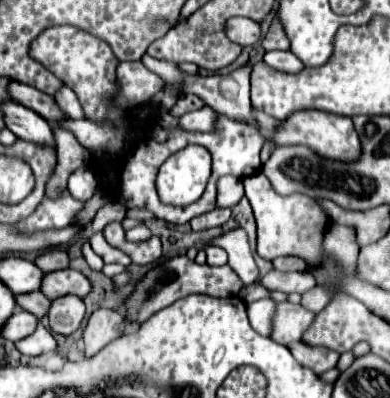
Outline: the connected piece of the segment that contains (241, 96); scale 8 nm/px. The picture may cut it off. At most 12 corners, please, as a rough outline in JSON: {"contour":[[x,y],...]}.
{"contour":[[149,54],[141,62],[215,112],[259,128],[245,64],[225,76],[187,74]]}

